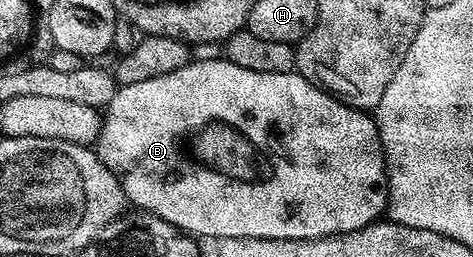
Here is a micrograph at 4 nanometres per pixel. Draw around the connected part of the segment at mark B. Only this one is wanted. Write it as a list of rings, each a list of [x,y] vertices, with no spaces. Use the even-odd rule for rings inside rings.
[[[225,58],[217,60],[195,60],[193,66],[195,66],[195,80],[191,77],[191,68],[186,66],[172,73],[161,74],[160,77],[150,78],[150,80],[145,82],[116,87],[114,102],[108,104],[102,113],[103,125],[99,131],[97,141],[98,154],[103,160],[103,165],[121,178],[123,195],[130,203],[131,200],[135,203],[132,205],[136,209],[151,212],[157,218],[165,218],[165,222],[177,226],[183,232],[190,232],[193,236],[209,234],[210,236],[224,236],[225,238],[305,238],[306,240],[316,240],[322,236],[332,236],[333,234],[345,234],[353,230],[361,230],[365,226],[376,223],[386,213],[387,165],[383,163],[383,143],[379,140],[379,131],[377,130],[374,119],[366,111],[349,107],[349,105],[344,104],[343,101],[338,100],[335,96],[331,96],[323,91],[322,88],[313,86],[305,77],[300,76],[296,71],[289,74],[257,74],[257,70],[245,70],[242,66],[233,66],[233,62],[229,62]]]

